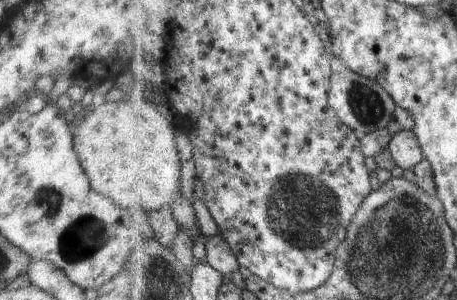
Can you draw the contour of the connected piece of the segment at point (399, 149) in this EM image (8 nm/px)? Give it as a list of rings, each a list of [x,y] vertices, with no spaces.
[[[405,131],[394,135],[389,150],[402,169],[414,170],[425,160],[426,154],[416,131]]]

